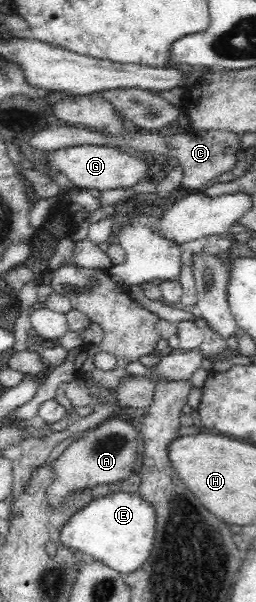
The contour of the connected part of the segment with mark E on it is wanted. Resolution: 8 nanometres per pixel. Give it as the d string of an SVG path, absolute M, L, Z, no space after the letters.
M114 492L98 496L88 502L88 506L66 520L61 530L61 541L67 548L79 551L87 559L99 560L116 572L130 574L138 570L150 556L156 513L139 494L132 492Z

